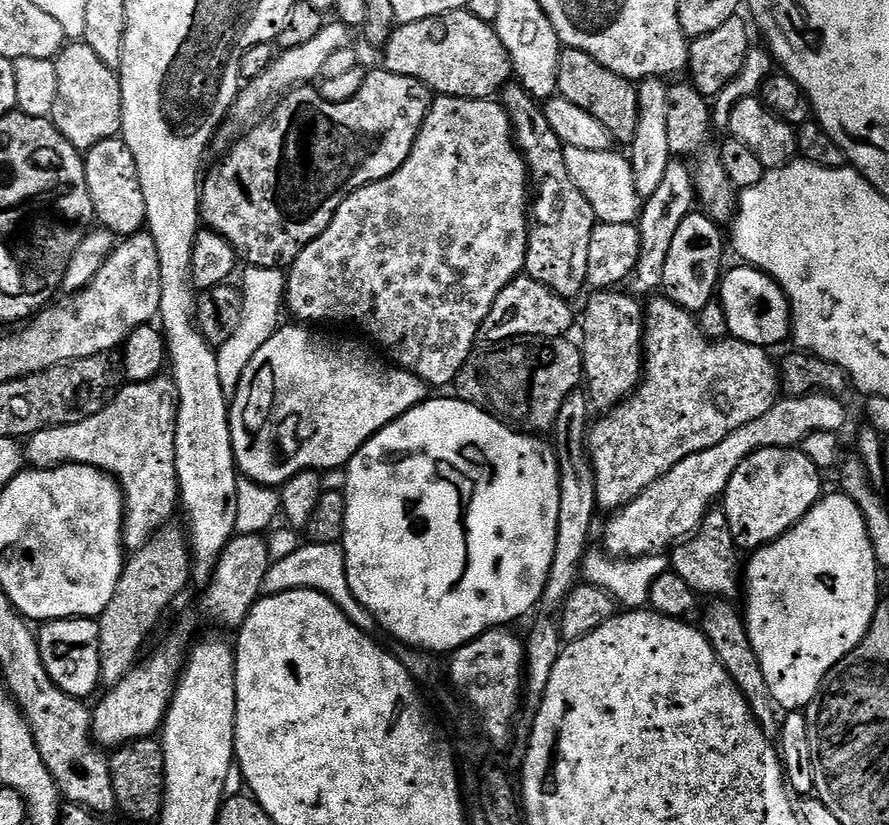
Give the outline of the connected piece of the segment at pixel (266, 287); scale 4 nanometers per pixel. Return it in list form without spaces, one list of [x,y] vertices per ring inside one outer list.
[[[247,265],[240,285],[241,300],[243,302],[243,318],[233,337],[217,347],[218,376],[222,381],[225,395],[232,396],[240,385],[241,376],[245,373],[250,359],[270,340],[280,327],[280,312],[283,313],[287,297],[287,275],[283,269],[270,267],[254,267]]]

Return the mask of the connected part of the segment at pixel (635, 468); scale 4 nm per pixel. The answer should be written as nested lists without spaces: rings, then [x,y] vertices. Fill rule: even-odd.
[[[667,298],[659,299],[649,299],[647,301],[649,304],[646,304],[642,312],[644,318],[644,339],[642,341],[642,375],[639,386],[636,387],[636,391],[623,404],[617,404],[615,408],[605,411],[601,415],[604,417],[597,424],[593,423],[591,425],[586,437],[586,456],[592,459],[590,476],[594,481],[596,507],[603,511],[605,508],[605,513],[608,514],[615,512],[617,508],[625,508],[634,498],[638,498],[638,494],[642,494],[647,488],[654,486],[654,482],[658,482],[658,478],[662,478],[671,468],[678,466],[678,462],[690,458],[690,454],[698,454],[710,446],[718,446],[718,442],[722,442],[722,438],[734,434],[734,430],[738,430],[738,426],[746,426],[746,422],[754,422],[754,418],[762,418],[762,414],[766,414],[766,410],[770,410],[770,406],[776,404],[782,392],[777,361],[775,359],[771,360],[768,357],[771,355],[765,349],[735,338],[725,338],[723,340],[706,338],[704,331],[700,329],[697,317],[693,313],[686,311],[685,308],[679,308],[673,300]]]

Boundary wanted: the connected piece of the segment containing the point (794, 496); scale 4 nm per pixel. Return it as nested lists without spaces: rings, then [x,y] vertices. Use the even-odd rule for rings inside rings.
[[[799,447],[759,448],[747,456],[722,497],[722,511],[737,549],[758,549],[792,529],[821,499],[820,476],[821,469]]]

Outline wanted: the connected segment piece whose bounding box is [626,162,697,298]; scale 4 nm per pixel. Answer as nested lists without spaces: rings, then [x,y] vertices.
[[[671,162],[666,167],[654,194],[643,201],[640,209],[638,227],[640,229],[640,253],[638,262],[632,273],[628,275],[626,288],[629,293],[644,298],[661,287],[666,270],[666,254],[670,254],[670,242],[674,242],[674,234],[678,234],[678,226],[682,226],[682,218],[686,218],[694,210],[696,199],[696,181],[691,167],[684,162]]]

